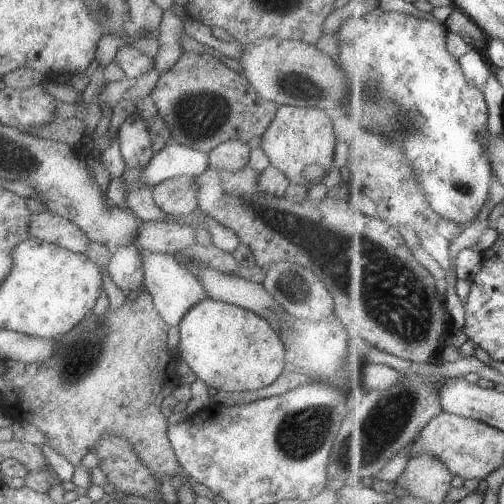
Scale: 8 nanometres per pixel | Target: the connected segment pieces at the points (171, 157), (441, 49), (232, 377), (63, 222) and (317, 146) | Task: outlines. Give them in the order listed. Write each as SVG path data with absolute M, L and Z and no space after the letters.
M168 142L149 159L139 176L141 186L153 188L161 180L177 176L197 176L207 167L207 153Z
M379 8L361 18L341 20L335 29L339 38L339 54L335 59L337 66L343 70L347 80L353 80L353 92L347 92L347 102L341 106L343 114L353 118L353 122L359 122L361 118L367 130L391 136L391 140L403 144L403 150L407 150L407 140L417 138L417 142L421 142L423 128L421 156L407 156L411 160L411 168L415 168L415 178L427 192L427 200L439 216L459 224L472 224L487 202L494 173L491 158L487 156L489 106L483 91L471 86L459 59L447 50L447 25L437 19L417 18L412 12L393 14Z
M209 297L199 300L189 308L178 324L179 350L177 357L184 360L195 374L209 388L226 392L249 392L271 384L286 363L287 352L279 335L263 318L253 312Z
M49 210L32 214L29 218L29 237L53 243L74 253L85 255L91 242L86 234L70 220Z
M276 105L275 116L260 136L260 149L267 156L269 164L283 174L289 185L306 186L305 170L319 166L321 174L333 166L336 136L333 132L329 113L320 108Z

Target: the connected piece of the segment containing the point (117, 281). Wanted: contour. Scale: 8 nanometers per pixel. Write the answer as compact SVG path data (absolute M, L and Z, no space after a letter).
M134 246L110 251L109 263L105 266L109 278L123 293L142 288L143 268L141 256Z

